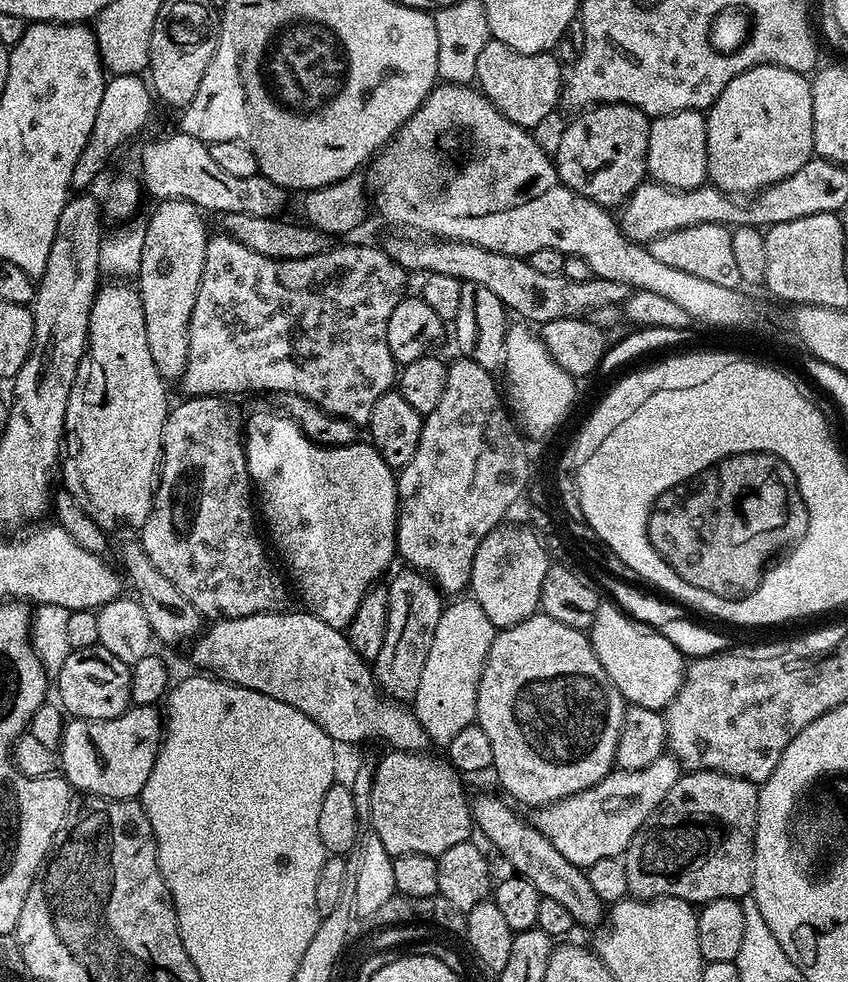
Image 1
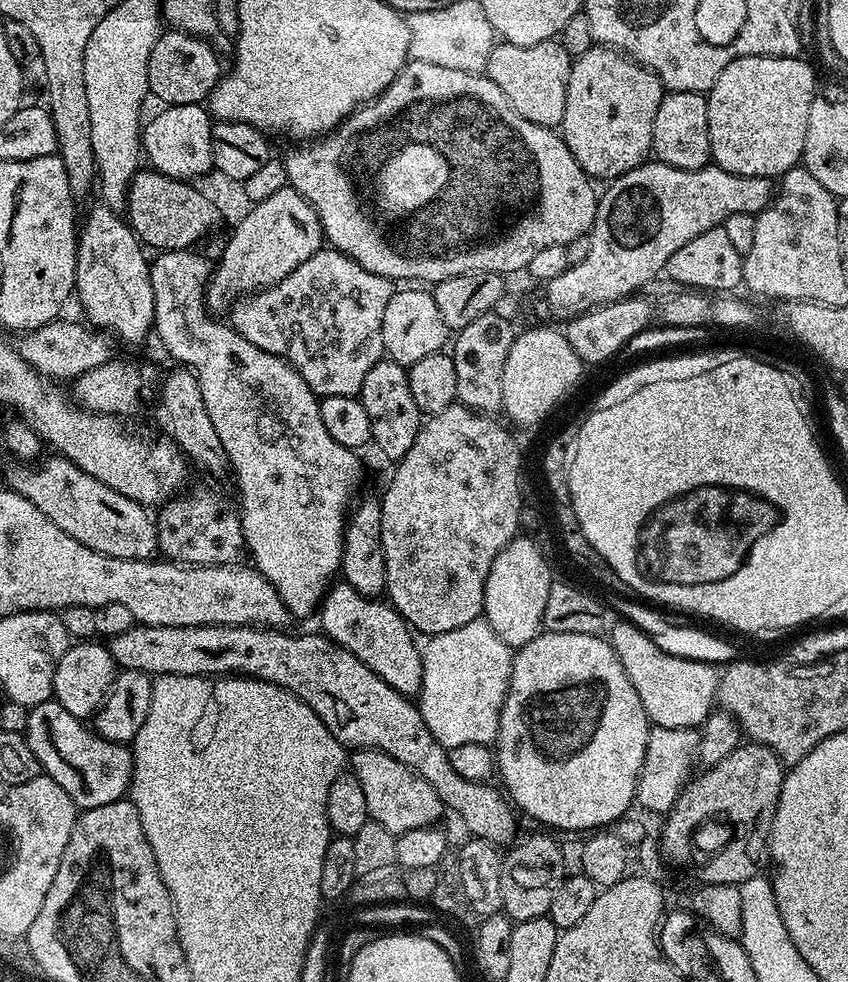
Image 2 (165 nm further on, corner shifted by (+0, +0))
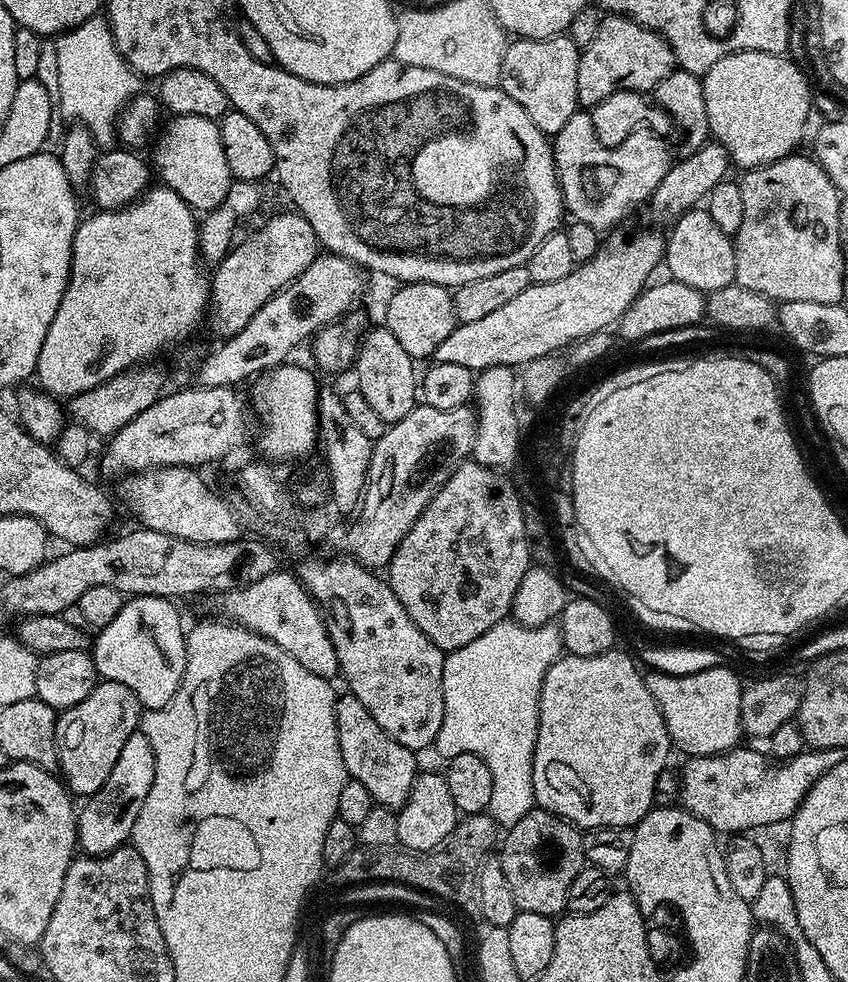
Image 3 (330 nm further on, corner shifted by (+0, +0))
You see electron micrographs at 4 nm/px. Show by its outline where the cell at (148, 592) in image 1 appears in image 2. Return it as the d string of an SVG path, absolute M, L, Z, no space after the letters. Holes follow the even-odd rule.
M52 454L49 460L41 459L35 466L28 462L20 462L17 465L17 468L8 472L7 487L22 494L22 498L34 502L34 506L38 506L38 510L42 510L42 514L46 514L46 518L50 518L50 522L58 526L58 530L66 530L66 534L82 542L82 546L90 546L90 550L98 554L120 556L123 560L151 560L157 555L156 520L153 513L143 504L126 498L126 494L118 494L118 490L110 490L110 486L98 482L98 478L86 474L76 464L71 464L59 454Z

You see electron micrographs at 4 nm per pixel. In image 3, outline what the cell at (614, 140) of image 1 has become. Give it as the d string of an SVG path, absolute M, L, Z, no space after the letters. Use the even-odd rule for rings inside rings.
M605 15L598 26L598 35L590 41L590 46L582 49L578 62L578 98L584 106L595 106L609 98L616 91L651 93L666 78L666 74L677 71L674 50L654 30L642 26L625 16Z

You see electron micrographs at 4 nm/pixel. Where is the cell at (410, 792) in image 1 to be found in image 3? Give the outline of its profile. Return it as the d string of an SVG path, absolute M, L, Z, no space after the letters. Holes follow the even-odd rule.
M350 694L341 695L337 699L336 725L338 726L338 746L342 750L342 762L346 766L349 777L362 782L362 786L366 786L366 790L370 790L373 801L379 807L400 809L410 798L410 790L418 775L417 753L413 749L402 746L402 742L394 742L394 738L390 738L390 734L386 734L386 730L382 730L382 726L378 726L378 722L374 722L374 718L370 718L370 710L366 710L366 706L362 706L362 702L358 702L358 698L354 698Z

